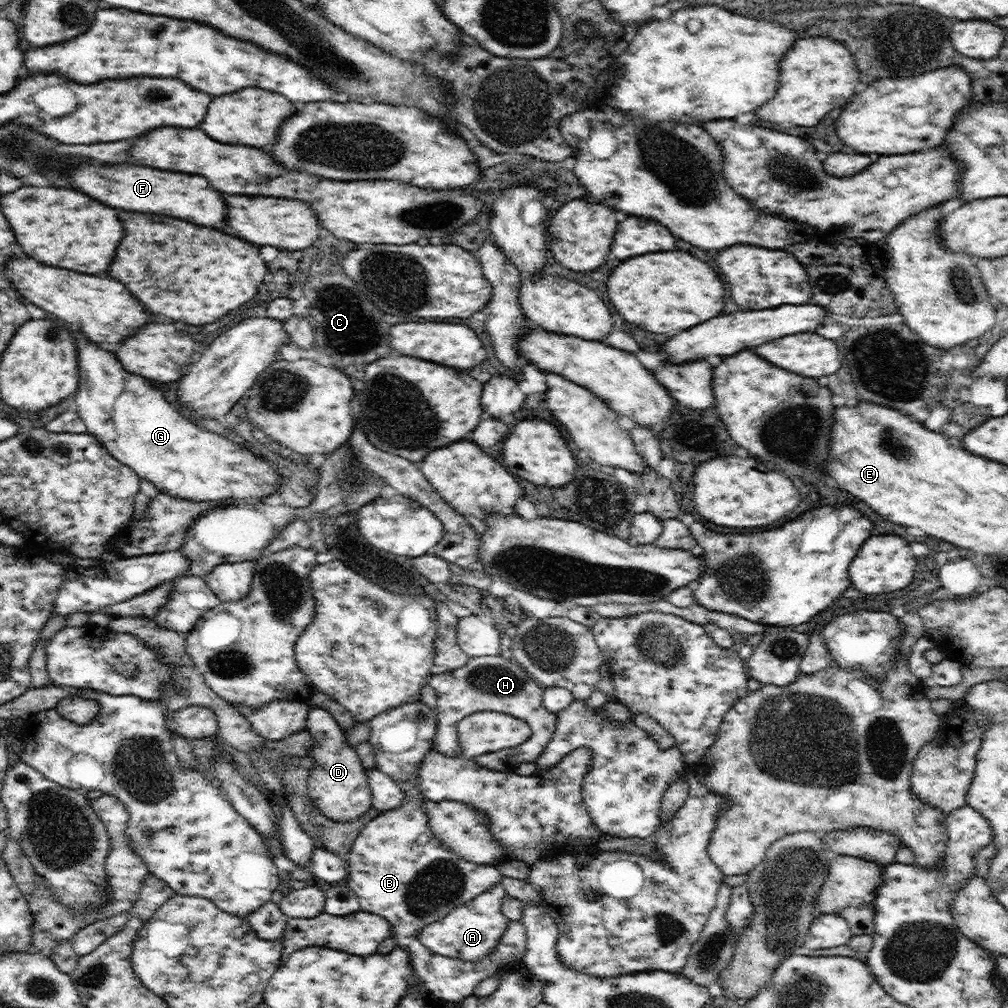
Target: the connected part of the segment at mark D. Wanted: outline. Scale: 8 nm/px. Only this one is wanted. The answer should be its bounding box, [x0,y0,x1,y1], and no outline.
[307,704,372,823]

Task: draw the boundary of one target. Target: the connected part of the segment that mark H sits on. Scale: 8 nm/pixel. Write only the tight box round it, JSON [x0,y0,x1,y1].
[429,653,557,773]

